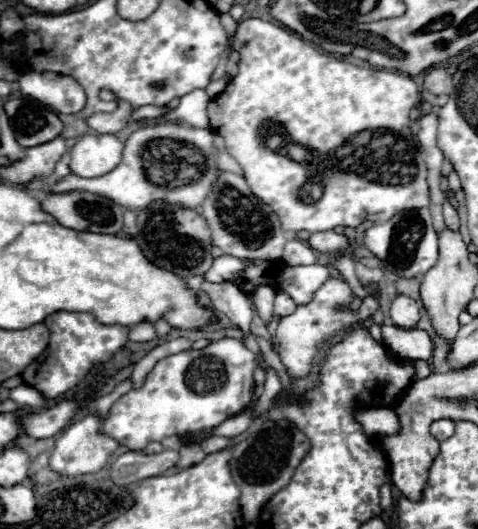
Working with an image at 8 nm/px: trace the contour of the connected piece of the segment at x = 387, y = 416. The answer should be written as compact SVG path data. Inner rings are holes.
M362 408L358 422L370 436L376 432L398 432L398 416L392 408Z

